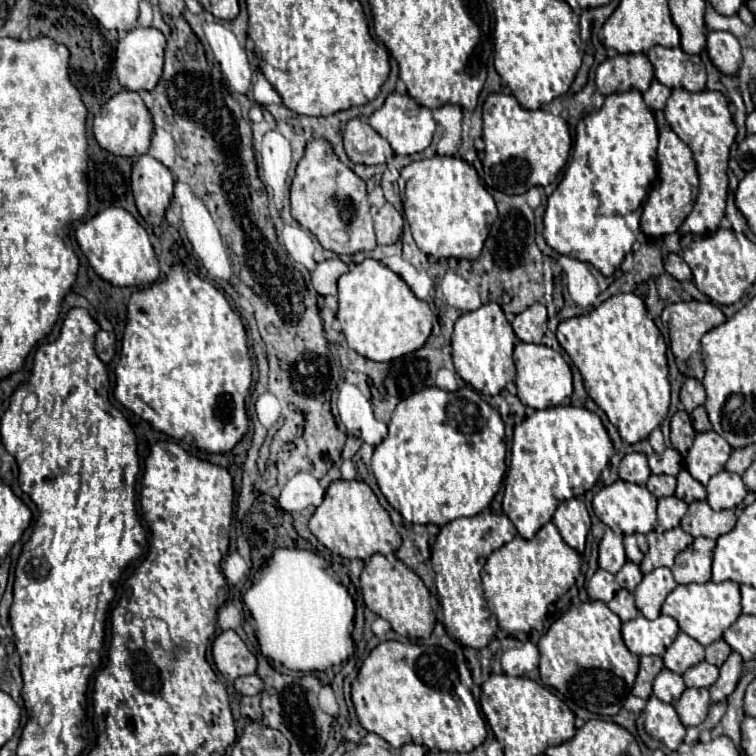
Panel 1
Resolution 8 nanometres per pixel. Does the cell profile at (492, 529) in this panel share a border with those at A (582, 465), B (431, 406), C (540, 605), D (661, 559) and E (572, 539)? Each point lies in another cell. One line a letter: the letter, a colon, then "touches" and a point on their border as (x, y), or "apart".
A: touches (511, 521)
B: touches (462, 516)
C: touches (482, 583)
D: apart
E: apart

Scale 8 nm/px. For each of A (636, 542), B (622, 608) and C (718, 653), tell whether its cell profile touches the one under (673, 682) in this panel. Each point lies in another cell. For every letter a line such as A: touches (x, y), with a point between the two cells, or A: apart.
A: apart
B: apart
C: apart

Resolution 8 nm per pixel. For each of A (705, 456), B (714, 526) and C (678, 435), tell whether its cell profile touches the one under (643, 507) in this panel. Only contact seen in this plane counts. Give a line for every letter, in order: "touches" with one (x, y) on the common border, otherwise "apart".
A: apart
B: apart
C: apart

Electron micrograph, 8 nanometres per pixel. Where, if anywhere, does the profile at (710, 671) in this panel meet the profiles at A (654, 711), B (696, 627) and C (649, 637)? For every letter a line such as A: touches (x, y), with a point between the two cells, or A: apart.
A: apart
B: apart
C: apart

